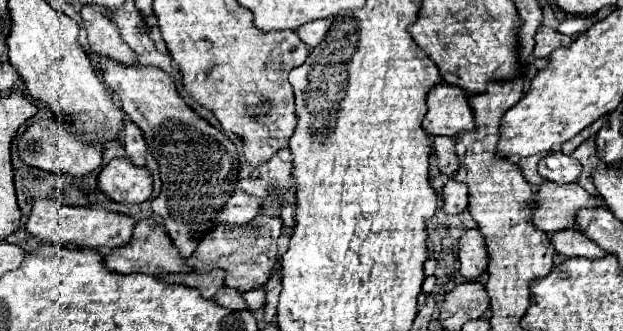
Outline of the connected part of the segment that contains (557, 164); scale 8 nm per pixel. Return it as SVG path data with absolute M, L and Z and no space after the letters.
M556 152L556 154L544 156L540 160L538 174L544 180L552 180L552 182L558 182L558 184L568 184L568 182L576 182L580 178L582 164L568 154Z

